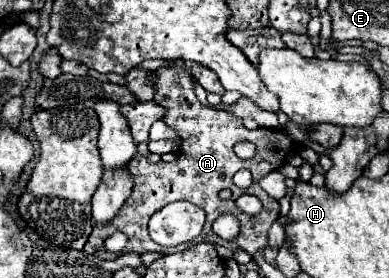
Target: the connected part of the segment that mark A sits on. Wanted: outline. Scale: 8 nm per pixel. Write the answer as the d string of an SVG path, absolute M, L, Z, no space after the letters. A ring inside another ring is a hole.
M180 66L162 68L162 70L154 72L154 76L156 76L156 80L154 80L154 84L156 84L154 102L166 108L164 122L168 126L172 126L178 134L182 134L178 160L168 164L168 162L152 163L142 156L132 158L130 172L132 172L132 178L134 178L134 190L132 190L130 198L118 210L116 218L112 218L112 222L108 222L108 226L94 226L94 230L92 230L92 234L90 234L90 238L88 238L88 242L86 242L82 252L84 254L92 254L92 256L102 258L102 260L116 258L118 254L110 254L104 248L104 240L108 236L112 236L114 232L124 232L128 236L128 244L126 244L126 248L122 252L138 252L138 254L144 254L144 252L172 254L187 250L192 245L198 244L198 242L210 242L210 244L218 244L218 246L228 246L232 252L236 252L240 248L240 250L244 250L248 254L254 254L256 250L266 248L268 246L268 240L266 240L268 238L268 230L270 230L272 222L280 216L280 206L278 206L278 202L274 198L268 198L268 194L260 188L258 180L264 178L268 172L278 170L288 160L290 154L294 154L294 152L298 152L302 148L302 144L298 140L294 140L286 130L280 130L280 128L278 130L266 130L266 128L248 130L248 128L244 128L242 120L232 116L230 112L206 108L194 96L192 76ZM240 140L248 140L248 142L256 144L256 156L252 160L248 160L248 162L240 160L234 154L234 144L240 142ZM242 168L248 168L252 172L252 176L254 176L254 182L252 182L252 186L248 190L240 190L232 182L232 176L238 170L242 170ZM222 188L230 188L234 192L232 200L220 200L218 198L218 192ZM242 194L254 194L254 196L260 198L264 208L262 208L262 212L258 216L249 216L238 209L236 198L242 196ZM176 200L190 200L192 204L200 206L206 212L204 234L200 234L194 242L182 243L176 248L160 246L160 244L152 242L152 238L148 234L148 220L150 220L150 216L156 210L160 210L162 206L166 206L170 202L176 202ZM224 213L234 214L240 221L240 234L238 234L238 238L234 242L224 242L222 238L218 238L212 232L212 222L216 220L216 216Z

